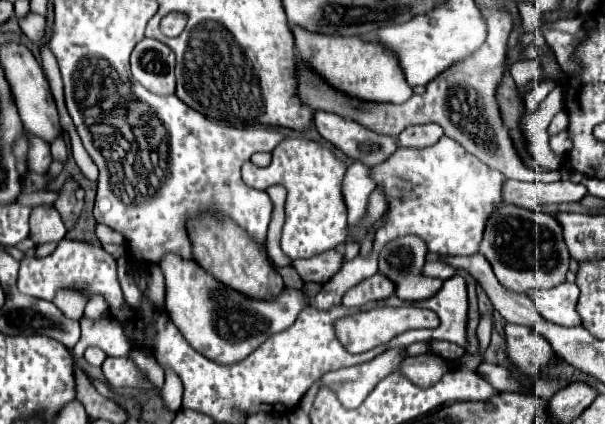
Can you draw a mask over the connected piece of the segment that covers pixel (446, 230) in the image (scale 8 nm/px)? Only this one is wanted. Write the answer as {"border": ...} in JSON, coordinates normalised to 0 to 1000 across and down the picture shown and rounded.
{"border":[[[737,318],[721,342],[711,342],[711,347],[701,347],[701,351],[658,347],[658,361],[651,361],[641,380],[635,380],[628,389],[618,389],[615,399],[618,403],[612,413],[621,427],[621,446],[635,446],[638,479],[641,479],[638,502],[635,502],[638,521],[621,545],[618,597],[608,611],[588,606],[588,616],[569,620],[562,630],[559,649],[552,649],[552,658],[536,667],[532,686],[519,705],[512,705],[512,719],[519,719],[522,729],[545,729],[552,719],[562,719],[562,710],[565,710],[565,700],[575,682],[582,682],[585,672],[592,672],[595,663],[602,663],[605,653],[612,653],[625,639],[625,616],[621,616],[625,592],[641,568],[648,568],[661,554],[694,554],[704,568],[707,592],[727,597],[727,601],[783,601],[783,597],[790,597],[790,573],[797,568],[797,545],[803,535],[803,512],[830,474],[826,450],[830,450],[830,432],[836,422],[826,403],[810,399],[790,370],[777,366],[767,347],[760,347],[750,328],[744,328]]]}

